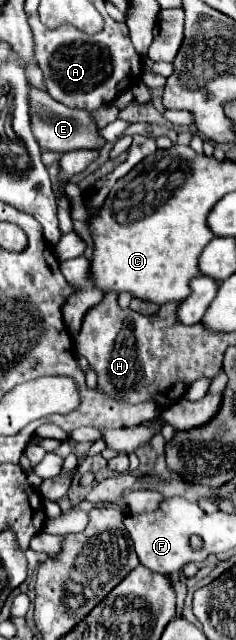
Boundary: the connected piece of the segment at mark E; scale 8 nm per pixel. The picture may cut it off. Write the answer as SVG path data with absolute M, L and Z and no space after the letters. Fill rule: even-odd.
M30 84L30 120L32 120L32 134L42 150L50 152L72 152L72 150L100 150L106 140L100 136L100 128L88 110L74 110L66 108L64 104L56 102L46 90L40 90Z

